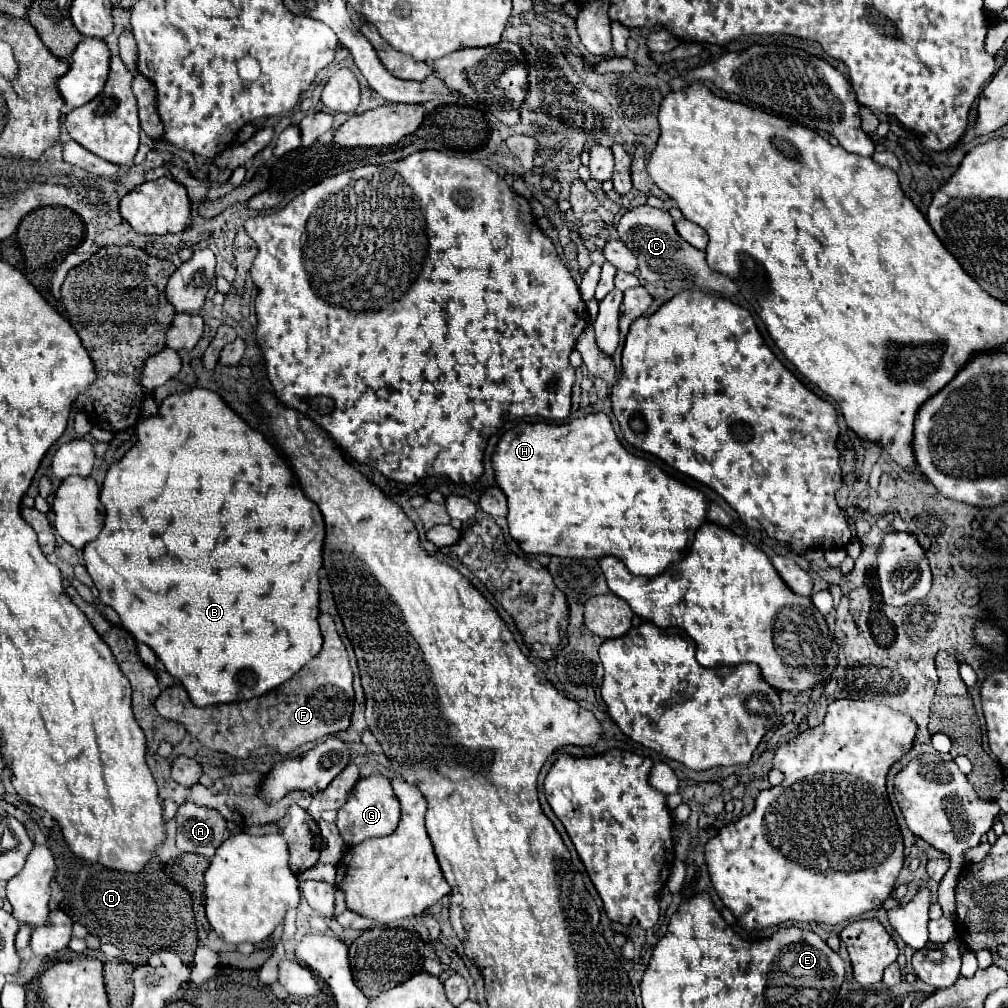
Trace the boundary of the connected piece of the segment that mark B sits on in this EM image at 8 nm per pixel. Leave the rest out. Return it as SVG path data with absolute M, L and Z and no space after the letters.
M189 389L177 395L169 395L159 405L159 413L155 417L143 419L137 425L137 443L107 469L103 487L101 487L101 503L105 505L107 517L97 539L89 541L83 549L83 559L89 575L99 589L99 599L113 607L121 619L121 625L141 643L149 645L155 655L165 665L167 673L173 675L189 693L191 701L197 707L247 701L253 697L261 697L267 691L279 687L287 679L291 679L323 645L321 629L317 623L319 615L319 569L321 549L325 539L325 523L317 505L301 493L295 475L283 457L269 447L267 439L253 431L241 417L227 407L227 403L209 389Z

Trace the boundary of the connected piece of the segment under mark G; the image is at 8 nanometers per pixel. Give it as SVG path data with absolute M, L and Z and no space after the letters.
M377 773L377 775L369 775L365 779L359 779L349 801L339 809L337 827L339 827L341 837L349 845L357 845L369 837L391 835L399 825L399 817L401 817L401 809L399 809L397 795L393 793L391 781L385 775Z

